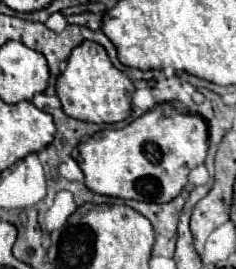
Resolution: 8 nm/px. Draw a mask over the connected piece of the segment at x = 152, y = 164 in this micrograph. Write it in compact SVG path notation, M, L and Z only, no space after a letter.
M161 102L125 128L99 130L83 140L77 146L77 160L85 174L85 186L97 194L169 202L187 184L191 166L203 164L207 146L207 124L199 114L181 112L173 102Z

